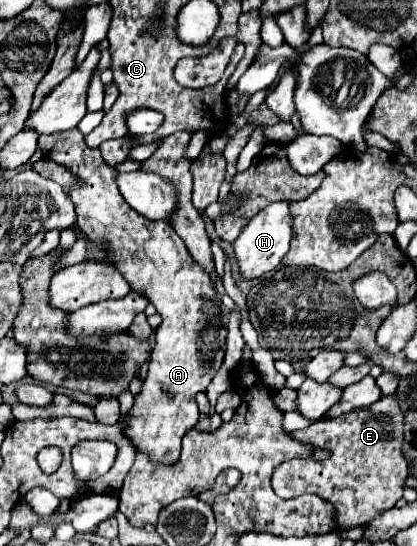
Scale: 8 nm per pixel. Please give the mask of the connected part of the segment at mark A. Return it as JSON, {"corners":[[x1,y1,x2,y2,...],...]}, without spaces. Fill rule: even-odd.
{"corners":[[78,129,72,131,60,131,52,135,40,135,38,147,42,149,44,157,54,159,58,165,66,167,74,177,76,185,70,189,70,199,76,205,80,231,88,235,90,243,96,247,102,247,106,257,118,265,120,273,128,279,132,289,142,291,150,303,156,305,158,313,162,315,162,325,156,329,156,345,150,355,148,363,148,377,142,385,140,395,134,399,134,407,130,409,128,421,128,437,132,437,132,443,136,449,150,453,150,457,158,463,172,465,180,457,180,441,184,433,196,425,200,411,196,405,196,395,200,391,206,391,210,381,214,379,216,371,224,363,224,345,228,329,224,325,224,317,220,311,220,301,216,299,218,293,212,285,212,279,200,265,190,257,186,245,178,237,178,233,172,229,168,221,148,221,146,217,140,217,126,201,120,197,116,189,116,169,112,169,100,155,100,149,90,149,84,141,84,135]]}

